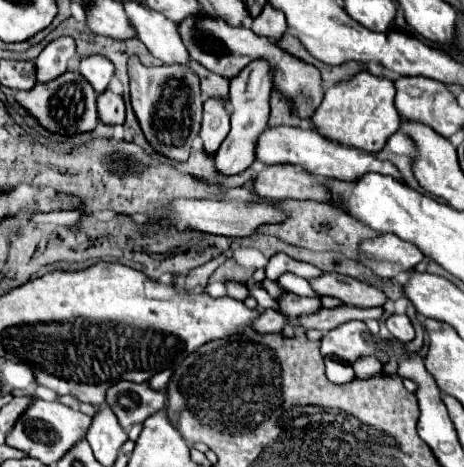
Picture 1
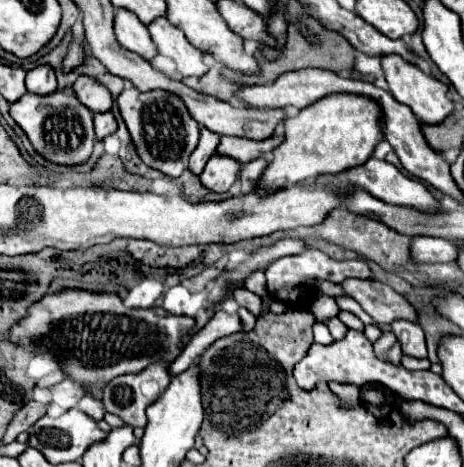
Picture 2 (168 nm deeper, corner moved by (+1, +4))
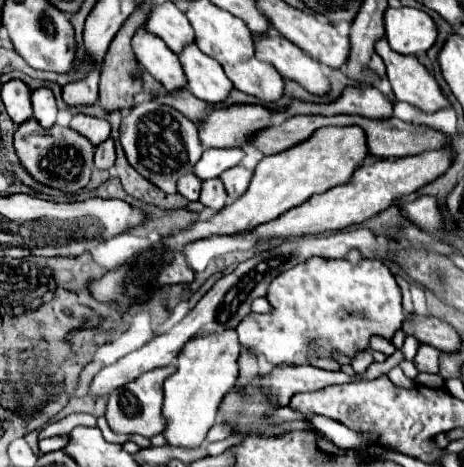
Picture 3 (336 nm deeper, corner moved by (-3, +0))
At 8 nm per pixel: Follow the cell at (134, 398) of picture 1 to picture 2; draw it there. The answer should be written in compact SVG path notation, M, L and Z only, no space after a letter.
M159 362L159 364L151 364L149 368L145 368L143 372L137 372L137 374L123 374L123 376L117 376L113 378L105 390L103 390L103 406L107 412L119 416L125 424L129 426L145 426L147 418L145 418L145 408L149 404L153 404L163 392L165 392L165 386L169 386L171 382L171 376L167 374L167 366L165 362Z

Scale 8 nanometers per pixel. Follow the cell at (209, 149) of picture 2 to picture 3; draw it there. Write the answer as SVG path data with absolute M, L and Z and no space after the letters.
M185 174L177 184L177 194L187 196L187 200L191 200L191 202L199 200L199 190L201 190L201 180L197 176L193 178L191 174Z

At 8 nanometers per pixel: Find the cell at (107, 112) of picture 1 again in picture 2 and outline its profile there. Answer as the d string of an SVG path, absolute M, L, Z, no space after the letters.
M111 110L109 112L95 112L95 136L99 140L113 134L115 130L117 130L117 120Z

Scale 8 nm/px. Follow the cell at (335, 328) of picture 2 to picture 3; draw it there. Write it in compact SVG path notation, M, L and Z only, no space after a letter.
M359 352L355 358L351 358L351 366L357 374L365 374L365 370L373 364L373 356L369 352Z

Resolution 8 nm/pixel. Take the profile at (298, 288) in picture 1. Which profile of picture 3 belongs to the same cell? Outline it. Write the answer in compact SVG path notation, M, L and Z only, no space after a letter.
M407 336L405 346L403 346L401 350L403 350L403 354L405 354L407 360L413 360L415 354L417 354L417 350L419 350L419 346L421 346L421 342L419 342L415 336Z

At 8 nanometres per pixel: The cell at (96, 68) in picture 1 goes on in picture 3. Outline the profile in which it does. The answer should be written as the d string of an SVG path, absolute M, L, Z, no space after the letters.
M85 114L73 116L69 128L77 130L81 136L85 136L93 146L105 142L109 138L109 132L111 132L111 126L107 120L99 120L99 118L85 116Z

